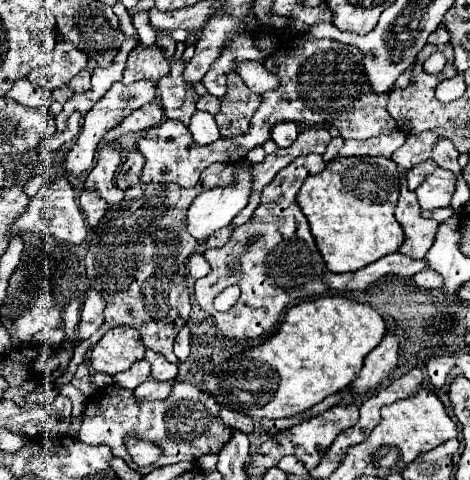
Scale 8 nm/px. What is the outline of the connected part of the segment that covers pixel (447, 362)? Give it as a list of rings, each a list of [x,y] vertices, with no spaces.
[[[432,356],[428,360],[424,360],[426,370],[430,372],[430,384],[434,388],[442,388],[446,382],[448,372],[454,368],[454,358],[450,356]]]

